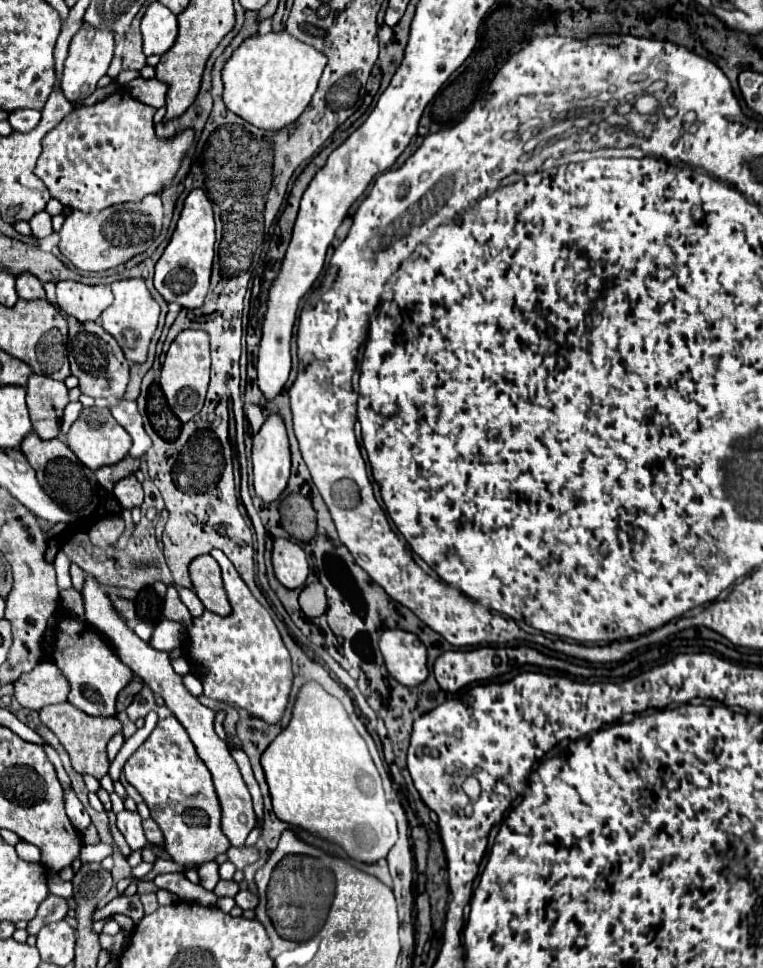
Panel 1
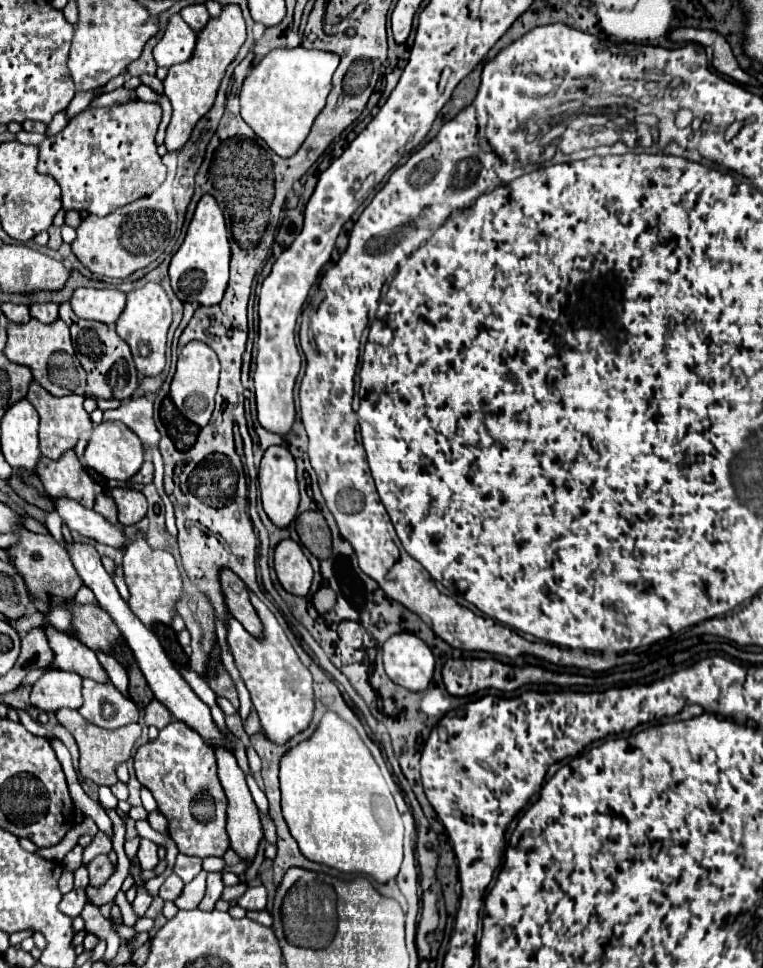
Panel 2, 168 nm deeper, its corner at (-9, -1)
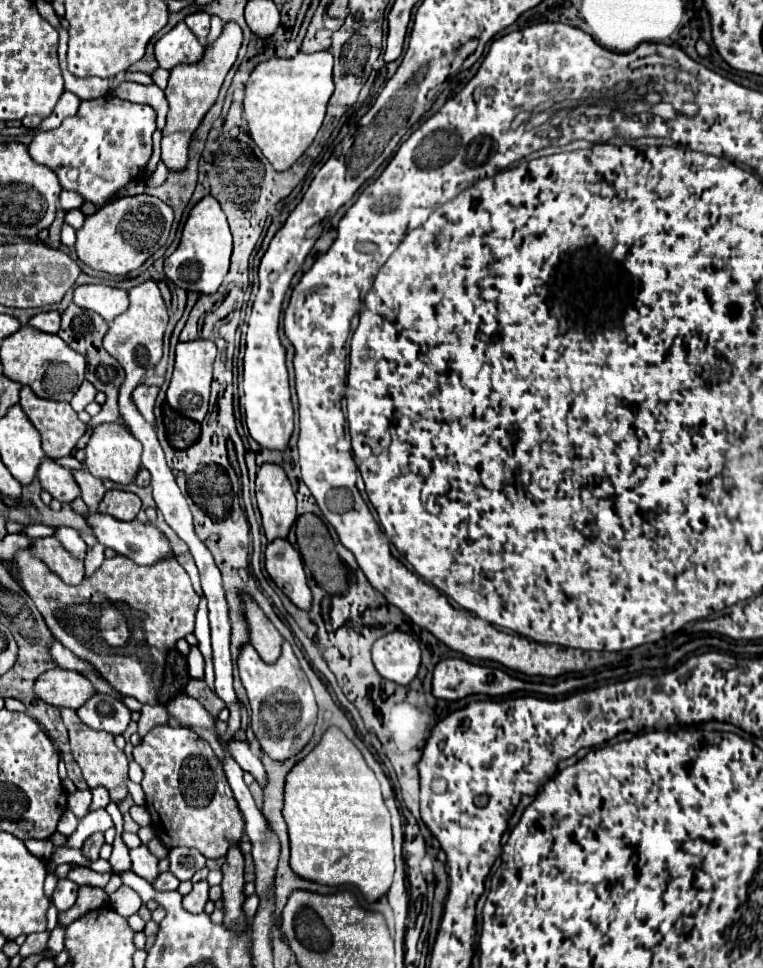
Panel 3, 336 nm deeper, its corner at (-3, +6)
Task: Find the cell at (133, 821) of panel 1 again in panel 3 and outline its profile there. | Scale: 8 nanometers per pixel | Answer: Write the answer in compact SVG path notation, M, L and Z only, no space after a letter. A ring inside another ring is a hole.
M145 845L131 849L131 861L133 861L133 869L131 869L131 871L133 871L135 875L143 877L143 879L149 881L149 883L153 883L153 881L157 879L157 875L159 875L157 861L159 861L159 859L157 859Z

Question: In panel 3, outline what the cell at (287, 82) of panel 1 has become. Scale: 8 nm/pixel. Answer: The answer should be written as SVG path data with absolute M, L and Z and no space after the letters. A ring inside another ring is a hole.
M327 51L311 55L297 53L293 59L269 59L253 69L245 87L243 117L249 125L251 139L263 151L265 159L271 163L275 171L287 171L295 161L299 161L299 157L303 157L307 147L313 143L317 131L321 129L329 97L335 91L331 69L333 69L333 57Z

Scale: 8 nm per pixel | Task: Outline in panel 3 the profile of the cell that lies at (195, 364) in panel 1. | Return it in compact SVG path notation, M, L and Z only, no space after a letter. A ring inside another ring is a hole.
M197 339L197 341L177 345L175 371L171 377L171 385L167 389L167 401L175 411L179 411L181 415L185 415L193 421L203 421L203 417L207 415L211 371L213 371L215 355L217 355L217 347L213 341L207 341L207 339ZM197 365L209 365L209 375L203 375Z

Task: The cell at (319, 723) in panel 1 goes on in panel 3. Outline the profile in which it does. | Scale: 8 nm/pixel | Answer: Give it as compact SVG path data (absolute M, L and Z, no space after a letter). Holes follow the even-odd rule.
M329 727L319 745L289 771L283 817L287 821L291 839L291 869L297 877L329 887L355 885L369 903L387 895L395 871L389 811L383 803L379 781L367 767L361 751L353 747L341 729Z

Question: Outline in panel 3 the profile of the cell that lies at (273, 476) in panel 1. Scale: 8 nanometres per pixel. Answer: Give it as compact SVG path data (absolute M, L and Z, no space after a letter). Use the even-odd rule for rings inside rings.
M265 463L257 473L257 505L269 541L285 539L297 519L295 493L279 465Z

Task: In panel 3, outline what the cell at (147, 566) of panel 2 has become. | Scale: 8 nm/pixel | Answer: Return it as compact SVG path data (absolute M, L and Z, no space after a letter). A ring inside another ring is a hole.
M29 549L19 551L13 557L13 565L17 569L21 589L33 599L35 607L43 615L49 631L57 641L61 641L79 659L91 663L117 693L135 697L147 705L157 703L157 691L163 685L167 653L175 649L175 643L179 639L183 639L187 633L193 633L195 613L199 605L199 595L193 591L187 571L177 563L175 557L169 559L169 563L137 567L137 563L131 559L117 555L113 559L105 559L103 565L91 577L85 577L79 585L65 585L61 577L49 571L49 567L39 557L33 557Z

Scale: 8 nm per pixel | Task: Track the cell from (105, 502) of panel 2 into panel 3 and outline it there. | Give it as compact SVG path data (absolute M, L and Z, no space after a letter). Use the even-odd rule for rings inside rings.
M73 471L73 479L77 481L79 489L81 489L81 499L85 501L85 505L95 511L97 503L101 503L103 495L105 495L105 487L101 481L97 481L89 471Z

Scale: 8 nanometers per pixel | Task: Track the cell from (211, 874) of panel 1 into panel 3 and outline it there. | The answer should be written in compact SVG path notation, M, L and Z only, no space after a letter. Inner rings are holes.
M207 881L195 883L195 885L193 885L193 891L183 897L183 907L185 907L185 911L189 911L189 913L203 913L205 903L209 901L207 891L209 891Z

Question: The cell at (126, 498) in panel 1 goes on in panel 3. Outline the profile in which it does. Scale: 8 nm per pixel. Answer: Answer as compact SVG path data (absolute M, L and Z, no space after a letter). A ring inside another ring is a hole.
M107 491L103 501L99 503L97 511L103 515L111 515L119 521L131 521L137 517L141 509L141 499L133 493L125 493L125 491Z

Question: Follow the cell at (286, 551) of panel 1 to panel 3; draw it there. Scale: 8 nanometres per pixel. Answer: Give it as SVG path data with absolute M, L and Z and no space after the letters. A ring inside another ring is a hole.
M277 539L265 549L265 569L275 585L291 599L291 603L303 611L311 609L311 589L307 585L305 569L299 551L291 547L287 539Z

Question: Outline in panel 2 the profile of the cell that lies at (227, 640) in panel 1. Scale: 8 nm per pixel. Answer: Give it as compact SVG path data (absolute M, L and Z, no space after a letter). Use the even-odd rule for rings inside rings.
M247 588L251 596L251 604L261 618L263 636L251 636L231 614L227 614L227 646L235 660L237 670L251 694L253 708L261 718L263 732L277 744L285 744L289 738L305 730L311 722L313 714L313 690L311 690L311 672L299 662L297 652L293 650L289 638L285 636L283 628L279 626L273 612L257 598L255 592Z

